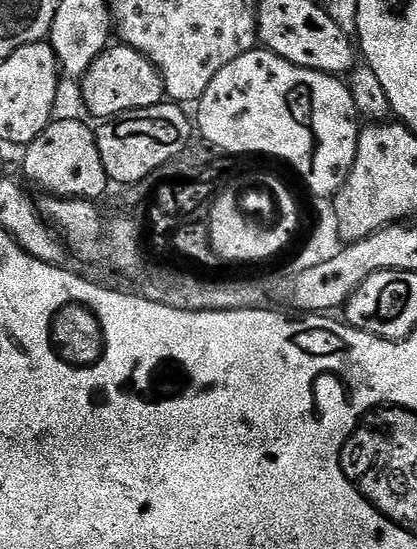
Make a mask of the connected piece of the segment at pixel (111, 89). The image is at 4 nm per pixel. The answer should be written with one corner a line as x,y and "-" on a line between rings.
110,45
80,80
81,99
97,121
114,119
135,109
159,105
166,98
165,86
155,65
143,53
124,45

